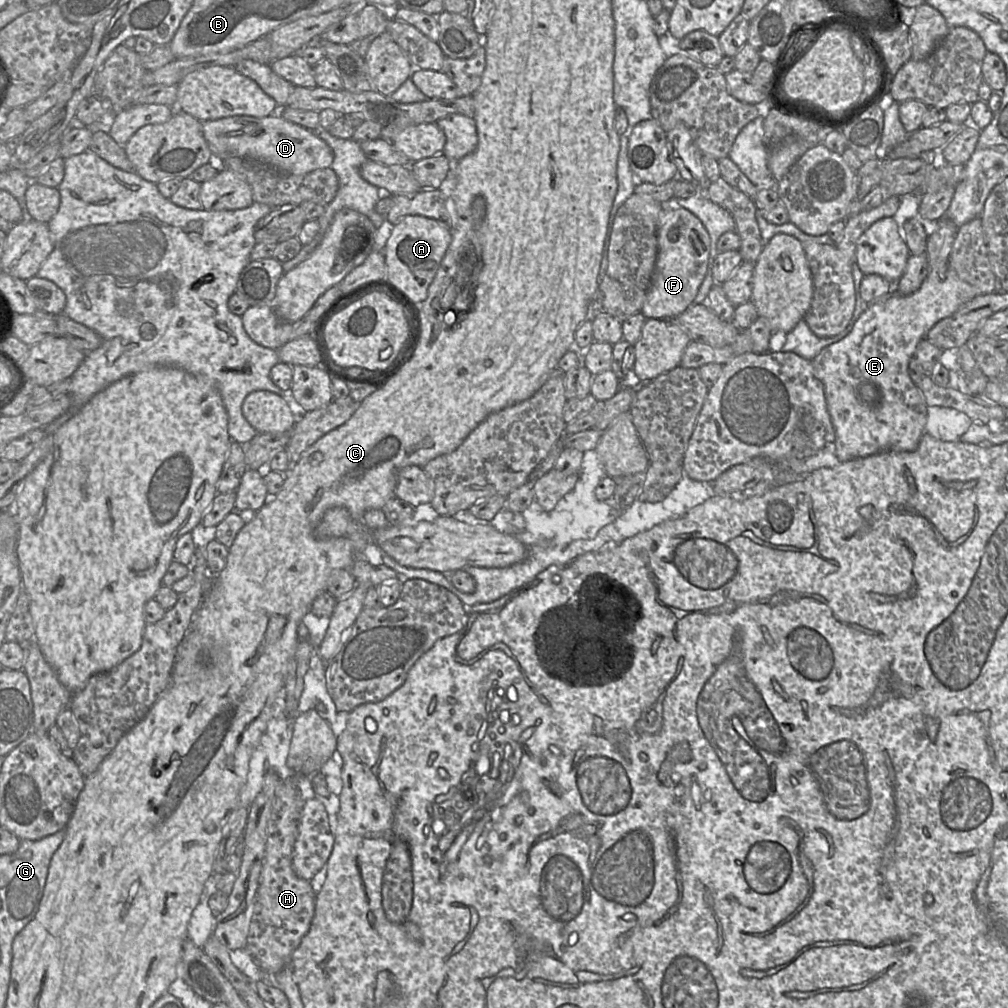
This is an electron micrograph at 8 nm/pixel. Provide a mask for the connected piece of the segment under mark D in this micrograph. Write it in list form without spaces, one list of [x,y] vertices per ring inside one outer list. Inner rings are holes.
[[[278,112],[257,118],[241,115],[202,122],[204,137],[214,160],[223,166],[223,160],[240,157],[264,163],[279,172],[304,175],[311,171],[329,168],[334,160],[331,147],[315,131],[284,119]]]

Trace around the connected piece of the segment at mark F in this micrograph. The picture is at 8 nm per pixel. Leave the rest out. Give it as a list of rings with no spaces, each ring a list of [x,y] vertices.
[[[664,204],[658,226],[658,256],[641,313],[646,319],[674,319],[686,311],[698,294],[708,269],[710,236],[701,220],[689,210]]]

